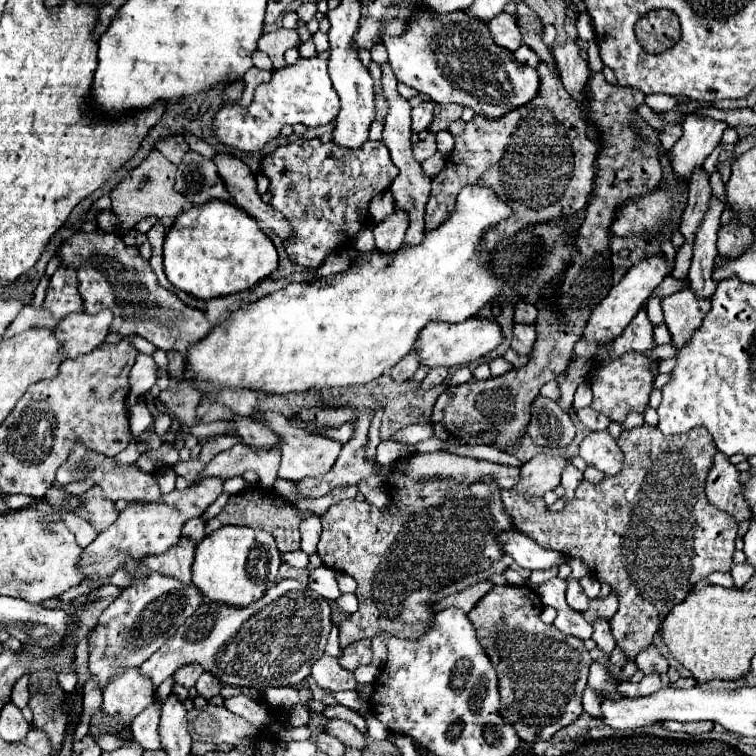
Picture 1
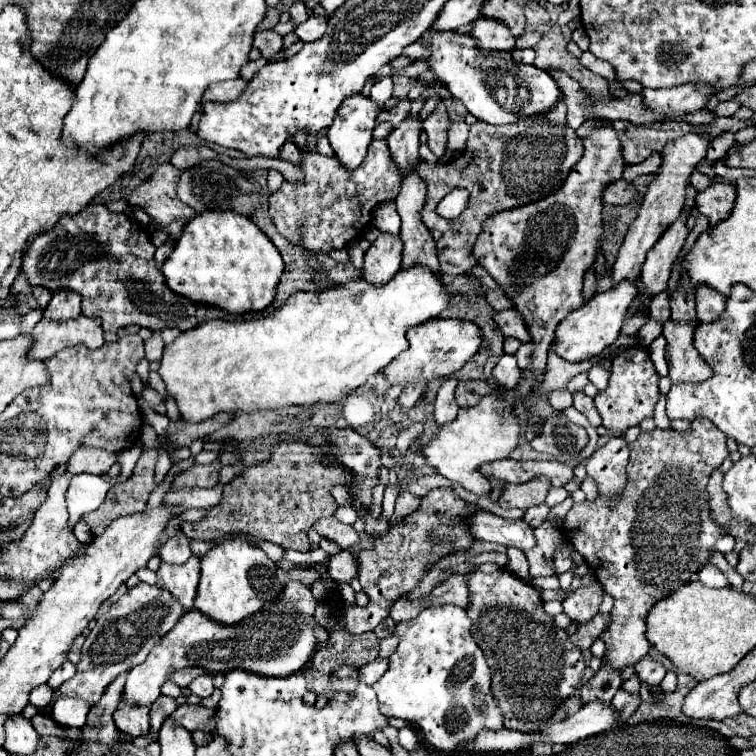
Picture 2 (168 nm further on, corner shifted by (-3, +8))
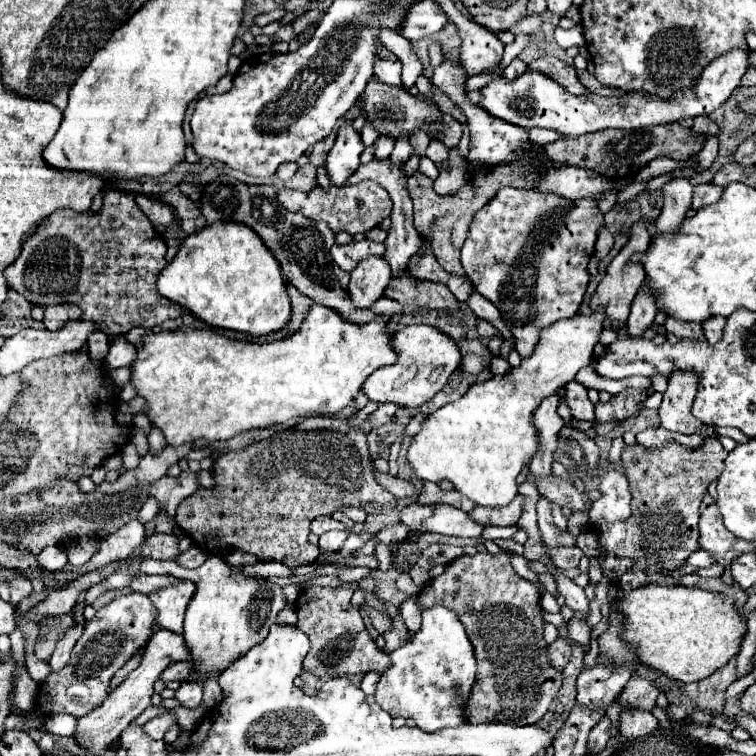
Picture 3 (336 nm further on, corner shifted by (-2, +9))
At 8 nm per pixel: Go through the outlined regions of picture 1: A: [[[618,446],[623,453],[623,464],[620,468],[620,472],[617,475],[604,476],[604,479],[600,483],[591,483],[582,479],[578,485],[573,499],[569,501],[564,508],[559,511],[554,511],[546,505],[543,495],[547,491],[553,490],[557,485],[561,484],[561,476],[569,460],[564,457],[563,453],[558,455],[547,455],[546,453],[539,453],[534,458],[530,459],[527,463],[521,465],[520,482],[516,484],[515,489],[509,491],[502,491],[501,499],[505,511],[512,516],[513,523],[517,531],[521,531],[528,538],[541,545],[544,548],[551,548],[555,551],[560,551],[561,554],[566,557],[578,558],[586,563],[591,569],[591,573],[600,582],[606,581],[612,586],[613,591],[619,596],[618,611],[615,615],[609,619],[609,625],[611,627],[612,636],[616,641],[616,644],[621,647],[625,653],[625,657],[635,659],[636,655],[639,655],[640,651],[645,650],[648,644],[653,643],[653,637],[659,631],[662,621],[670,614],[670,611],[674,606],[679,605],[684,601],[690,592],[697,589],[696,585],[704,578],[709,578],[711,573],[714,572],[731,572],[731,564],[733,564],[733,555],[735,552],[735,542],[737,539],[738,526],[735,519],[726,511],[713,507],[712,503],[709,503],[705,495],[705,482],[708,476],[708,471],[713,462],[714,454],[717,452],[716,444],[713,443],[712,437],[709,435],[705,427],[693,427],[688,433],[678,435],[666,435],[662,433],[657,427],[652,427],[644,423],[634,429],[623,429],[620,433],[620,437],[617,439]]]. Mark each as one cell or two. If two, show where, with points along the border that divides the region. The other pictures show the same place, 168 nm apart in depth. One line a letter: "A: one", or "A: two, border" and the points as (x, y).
A: two, border (513, 489), (527, 496), (542, 498)

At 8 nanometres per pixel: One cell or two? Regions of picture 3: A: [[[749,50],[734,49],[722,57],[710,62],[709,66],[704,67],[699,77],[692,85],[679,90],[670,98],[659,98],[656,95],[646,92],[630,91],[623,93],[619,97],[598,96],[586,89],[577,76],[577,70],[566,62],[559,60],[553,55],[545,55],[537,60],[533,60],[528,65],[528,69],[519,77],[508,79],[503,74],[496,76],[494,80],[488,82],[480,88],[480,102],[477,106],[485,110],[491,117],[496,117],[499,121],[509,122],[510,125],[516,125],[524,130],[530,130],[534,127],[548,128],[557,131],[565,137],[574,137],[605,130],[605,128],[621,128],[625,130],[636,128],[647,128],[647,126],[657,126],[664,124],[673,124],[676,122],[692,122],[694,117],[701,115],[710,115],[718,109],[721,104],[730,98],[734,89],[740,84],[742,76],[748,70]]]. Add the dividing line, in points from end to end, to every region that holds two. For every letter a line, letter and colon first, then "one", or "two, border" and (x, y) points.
A: two, border (529, 70), (537, 69), (541, 71), (575, 95), (592, 93)

